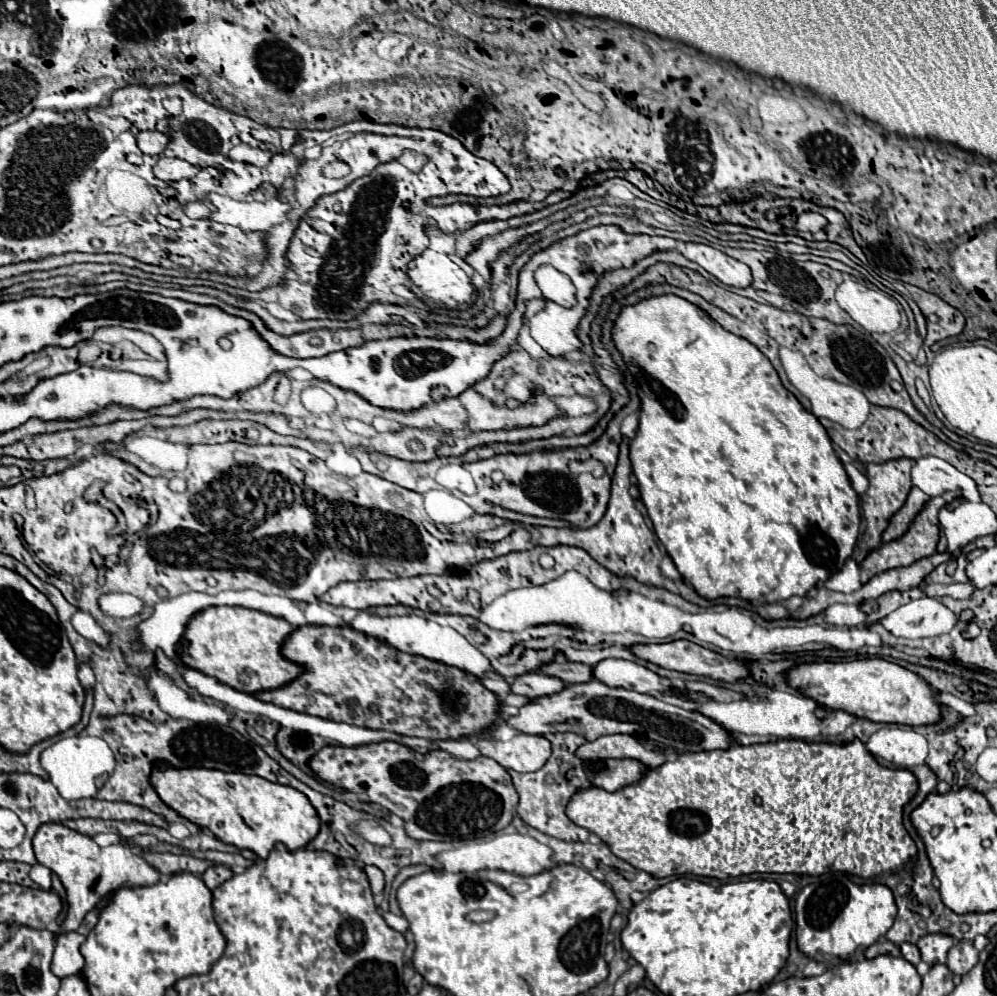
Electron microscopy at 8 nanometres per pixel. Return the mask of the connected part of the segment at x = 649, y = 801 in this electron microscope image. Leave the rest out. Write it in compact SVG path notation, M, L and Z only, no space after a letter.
M853 739L845 745L835 743L809 743L809 741L775 741L765 745L731 745L729 749L715 749L715 751L697 751L697 753L679 753L675 761L665 761L663 765L655 769L647 769L645 775L633 783L625 785L615 793L609 793L601 787L587 787L579 789L567 805L567 817L595 833L599 839L603 839L611 851L621 857L623 861L631 863L633 867L651 873L653 877L683 877L683 875L697 875L697 877L715 877L715 879L727 879L727 877L739 877L739 875L751 875L751 873L799 873L799 875L821 875L825 869L843 871L859 877L875 877L881 873L895 873L911 865L911 859L917 853L917 847L909 833L903 827L901 815L903 805L915 795L917 791L917 779L909 769L889 769L875 761L875 757L865 749L865 745L859 739Z

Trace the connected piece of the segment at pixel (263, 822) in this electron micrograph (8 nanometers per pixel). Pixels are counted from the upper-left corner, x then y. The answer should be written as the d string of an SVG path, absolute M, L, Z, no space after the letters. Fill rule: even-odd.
M161 763L155 765L151 783L159 797L177 813L199 827L213 831L223 843L249 849L261 859L269 855L275 843L285 843L287 849L295 851L303 849L319 833L319 815L303 793L257 775L207 769L179 771Z

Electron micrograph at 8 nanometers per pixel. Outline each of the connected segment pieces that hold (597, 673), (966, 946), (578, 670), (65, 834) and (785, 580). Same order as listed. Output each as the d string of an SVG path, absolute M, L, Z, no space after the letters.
M603 659L593 667L593 679L599 679L601 683L609 687L623 687L637 693L649 693L649 691L669 691L669 687L661 685L661 679L657 673L649 671L647 667L625 661L625 659Z
M959 941L949 949L949 957L947 957L947 967L957 975L965 975L967 971L971 971L971 967L979 961L979 951L973 947L971 941Z
M551 661L551 663L541 665L539 667L539 673L557 677L563 683L585 683L587 679L591 679L591 665L585 665L585 663L569 663L569 661L565 661L565 663Z
M43 823L35 837L33 837L33 849L35 857L41 865L49 867L53 873L59 875L67 889L67 919L61 925L61 931L77 931L83 917L97 905L97 901L107 895L113 889L121 887L149 887L159 881L159 873L137 853L133 853L129 847L123 847L121 843L99 847L91 837L81 835L63 823Z
M669 293L669 295L657 295L643 299L635 305L621 307L613 331L611 331L613 343L617 351L621 353L629 373L633 375L639 387L639 427L637 433L629 445L629 459L633 467L633 475L637 477L637 487L641 493L641 501L649 513L649 519L653 523L653 531L659 537L661 545L665 547L667 555L673 559L675 567L679 569L681 577L689 581L695 591L705 599L717 599L717 597L741 597L747 601L765 601L765 603L777 603L785 601L793 595L807 595L811 587L815 587L819 581L829 579L843 563L849 559L849 555L855 549L857 537L859 537L859 495L851 487L851 481L843 469L843 463L835 455L831 447L831 439L819 419L805 411L803 405L791 395L783 385L773 369L771 361L747 339L729 333L723 329L717 321L713 321L703 309L697 305Z

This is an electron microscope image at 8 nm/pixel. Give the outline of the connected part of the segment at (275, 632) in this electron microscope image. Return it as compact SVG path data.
M207 607L189 619L179 643L179 659L183 665L215 677L237 691L277 689L301 675L301 667L281 655L281 643L293 629L285 619L255 609Z

